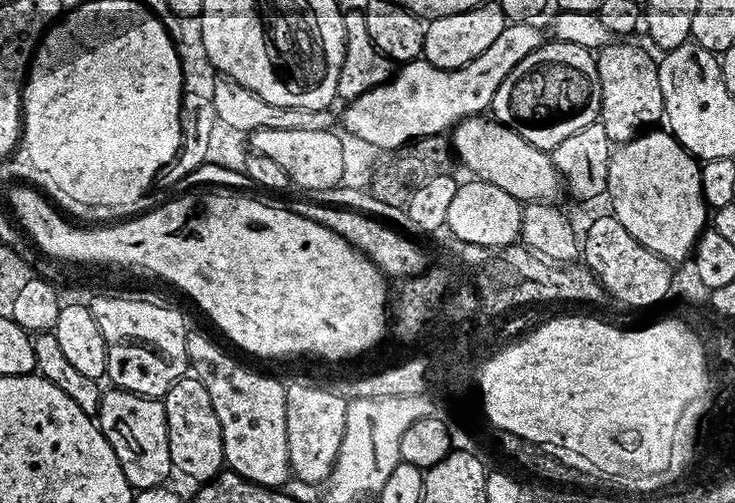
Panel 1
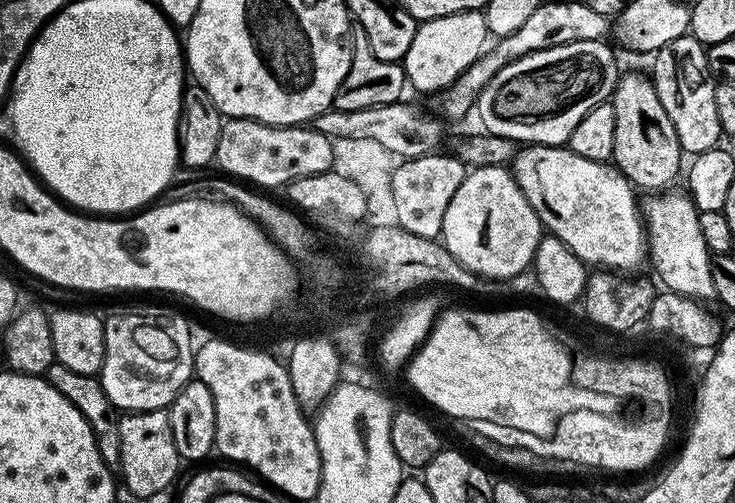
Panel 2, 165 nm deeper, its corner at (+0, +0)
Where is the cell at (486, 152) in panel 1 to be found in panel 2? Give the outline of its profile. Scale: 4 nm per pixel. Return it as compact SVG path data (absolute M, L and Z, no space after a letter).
M530 144L521 147L516 155L510 161L510 171L514 179L518 182L518 186L522 190L522 194L526 194L526 202L530 202L530 206L538 214L541 225L551 235L557 236L562 242L566 242L566 246L570 246L570 250L574 250L574 254L578 254L578 258L585 266L591 266L596 270L607 270L609 272L619 272L621 274L636 274L643 264L646 264L646 225L642 219L642 208L636 204L637 189L633 184L620 173L620 169L608 162L594 162L590 158L582 158L582 154L574 154L567 146L557 146L554 144Z

